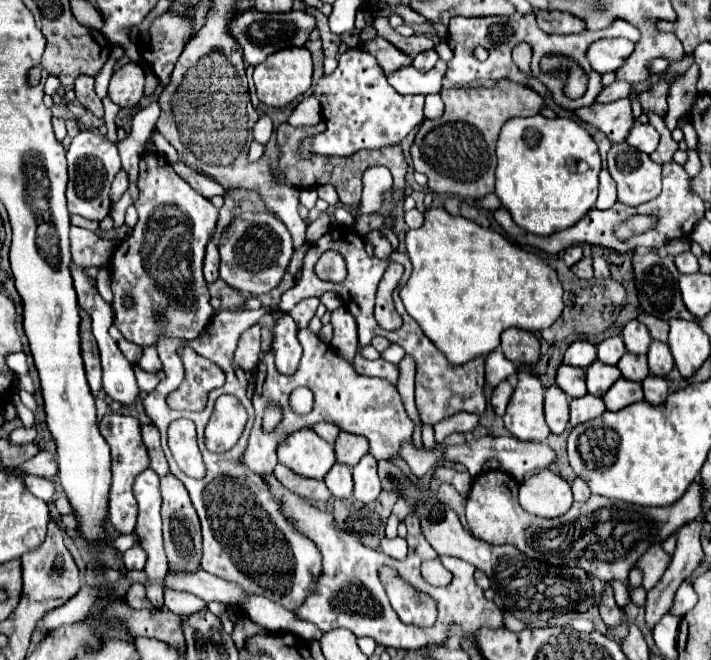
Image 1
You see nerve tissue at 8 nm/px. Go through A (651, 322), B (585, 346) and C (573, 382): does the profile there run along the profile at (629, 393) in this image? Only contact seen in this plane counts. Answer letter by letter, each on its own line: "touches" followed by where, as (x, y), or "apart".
A: apart
B: apart
C: apart

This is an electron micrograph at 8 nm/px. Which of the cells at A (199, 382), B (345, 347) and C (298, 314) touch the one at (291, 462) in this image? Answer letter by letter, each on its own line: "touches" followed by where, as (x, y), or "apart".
A: apart
B: apart
C: apart

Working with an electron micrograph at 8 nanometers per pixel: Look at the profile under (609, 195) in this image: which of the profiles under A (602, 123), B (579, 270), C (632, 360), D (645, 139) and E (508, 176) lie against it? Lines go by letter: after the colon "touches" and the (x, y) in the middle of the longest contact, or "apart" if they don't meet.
A: apart
B: apart
C: apart
D: apart
E: touches (597, 189)

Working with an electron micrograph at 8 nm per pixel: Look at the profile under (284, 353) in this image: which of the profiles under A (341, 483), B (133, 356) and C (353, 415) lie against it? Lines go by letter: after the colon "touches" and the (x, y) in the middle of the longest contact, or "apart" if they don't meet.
A: apart
B: apart
C: touches (298, 362)

